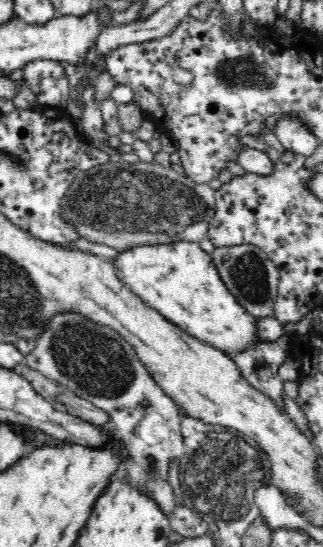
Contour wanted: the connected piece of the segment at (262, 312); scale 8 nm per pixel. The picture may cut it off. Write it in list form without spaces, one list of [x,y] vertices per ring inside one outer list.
[[[234,245],[233,247],[217,247],[211,252],[215,267],[227,288],[245,306],[247,312],[260,317],[273,317],[274,301],[278,293],[279,268],[271,261],[268,253],[256,245]]]

